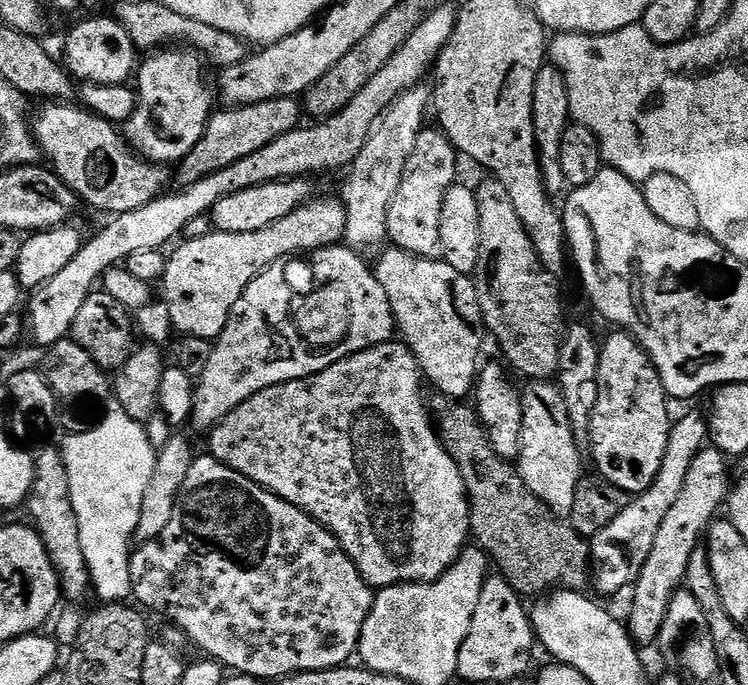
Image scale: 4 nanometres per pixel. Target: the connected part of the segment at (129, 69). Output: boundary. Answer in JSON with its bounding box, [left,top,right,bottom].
[62,14,138,84]

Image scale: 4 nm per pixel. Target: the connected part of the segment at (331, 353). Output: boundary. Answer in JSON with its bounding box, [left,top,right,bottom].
[191,246,397,430]

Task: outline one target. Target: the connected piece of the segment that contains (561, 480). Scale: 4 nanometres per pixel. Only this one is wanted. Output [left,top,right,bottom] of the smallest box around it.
[514,380,582,517]

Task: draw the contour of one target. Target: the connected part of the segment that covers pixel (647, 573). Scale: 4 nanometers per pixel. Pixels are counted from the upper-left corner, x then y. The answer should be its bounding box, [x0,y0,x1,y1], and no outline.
[626,446,730,645]

